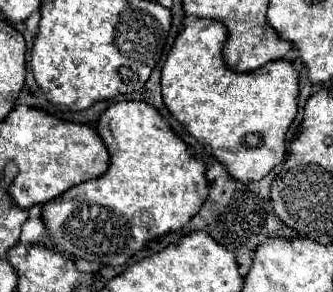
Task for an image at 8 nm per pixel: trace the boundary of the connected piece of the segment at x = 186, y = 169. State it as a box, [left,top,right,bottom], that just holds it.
[43,100,209,266]

